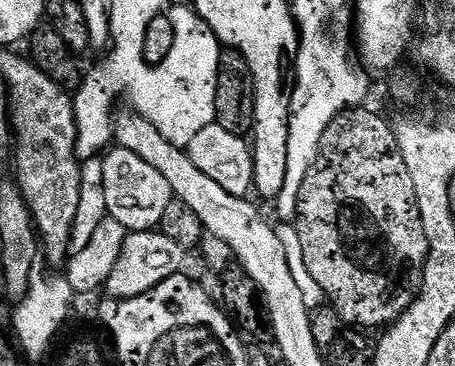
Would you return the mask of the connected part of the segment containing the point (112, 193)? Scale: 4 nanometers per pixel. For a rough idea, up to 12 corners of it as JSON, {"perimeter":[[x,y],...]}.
{"perimeter":[[129,150],[103,155],[108,217],[155,231],[174,197]]}

